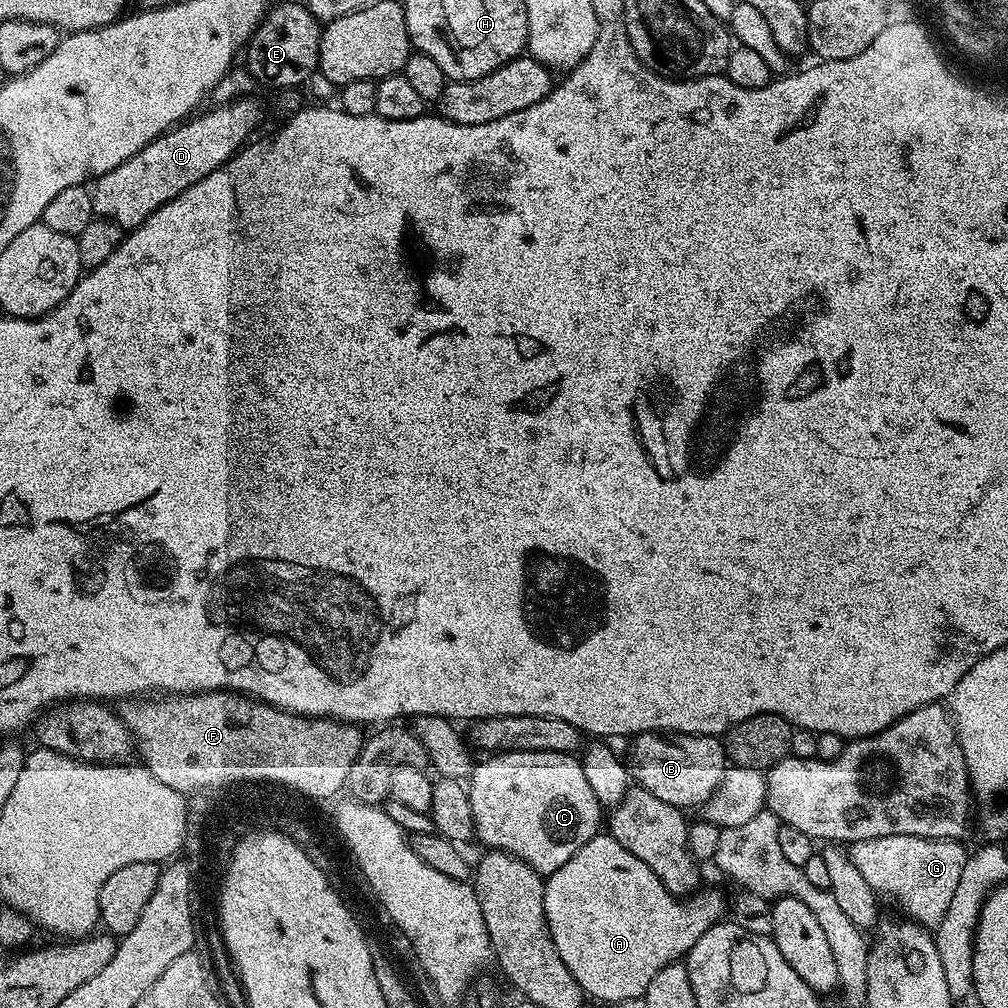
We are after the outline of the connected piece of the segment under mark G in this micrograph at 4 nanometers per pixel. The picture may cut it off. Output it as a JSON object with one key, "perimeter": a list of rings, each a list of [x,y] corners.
{"perimeter":[[[886,835],[849,845],[849,856],[872,890],[898,902],[909,919],[927,928],[941,922],[957,889],[968,850],[961,841]]]}

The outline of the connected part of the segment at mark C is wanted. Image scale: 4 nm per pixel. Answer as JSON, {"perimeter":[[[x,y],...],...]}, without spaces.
{"perimeter":[[[501,752],[499,754],[489,755],[484,761],[477,763],[467,781],[468,797],[470,798],[470,810],[474,810],[474,826],[476,827],[475,839],[481,840],[488,850],[499,850],[509,852],[511,856],[518,857],[526,866],[530,866],[535,872],[547,878],[552,875],[558,866],[566,866],[570,862],[572,855],[586,842],[590,842],[601,831],[602,828],[602,807],[595,797],[594,791],[590,790],[590,785],[586,782],[586,776],[583,774],[581,761],[575,755],[567,756],[566,754],[554,754],[553,752]]]}

